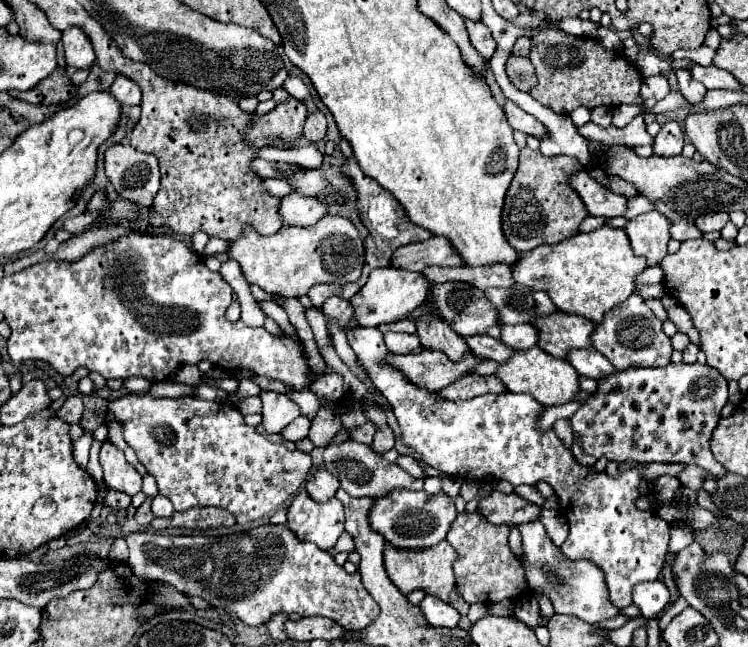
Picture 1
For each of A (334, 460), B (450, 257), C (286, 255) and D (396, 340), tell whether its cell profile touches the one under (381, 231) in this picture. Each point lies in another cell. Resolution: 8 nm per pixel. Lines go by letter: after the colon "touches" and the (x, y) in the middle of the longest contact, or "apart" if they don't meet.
A: apart
B: touches (407, 244)
C: touches (348, 282)
D: apart

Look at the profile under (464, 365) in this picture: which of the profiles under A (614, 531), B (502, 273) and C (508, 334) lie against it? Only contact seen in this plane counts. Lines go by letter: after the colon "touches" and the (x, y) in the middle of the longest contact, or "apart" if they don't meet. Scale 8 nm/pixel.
A: touches (407, 376)
B: apart
C: apart

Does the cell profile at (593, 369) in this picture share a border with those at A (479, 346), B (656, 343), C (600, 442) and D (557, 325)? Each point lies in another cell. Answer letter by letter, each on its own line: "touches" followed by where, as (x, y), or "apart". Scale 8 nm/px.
A: apart
B: touches (605, 357)
C: touches (607, 375)
D: touches (578, 349)

